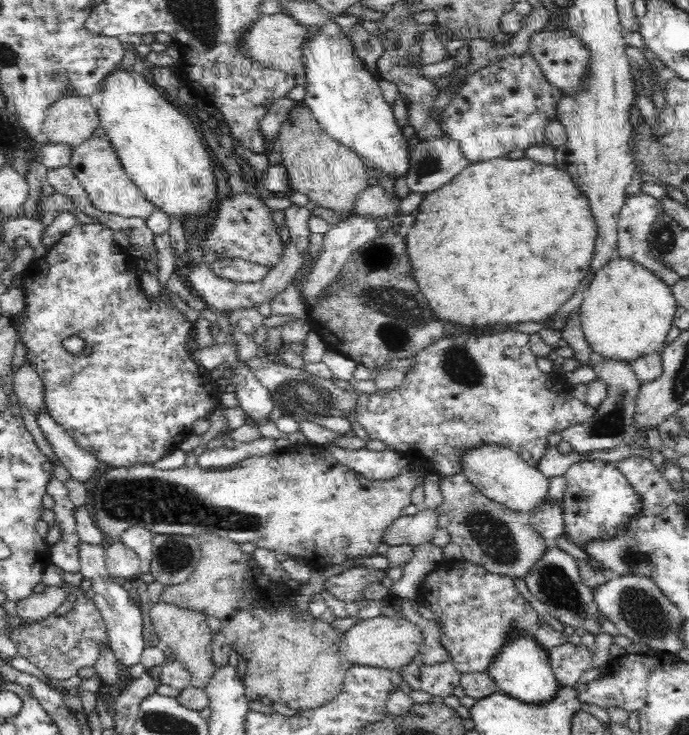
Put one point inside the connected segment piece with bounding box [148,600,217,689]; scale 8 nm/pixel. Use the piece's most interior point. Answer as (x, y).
(184, 633)

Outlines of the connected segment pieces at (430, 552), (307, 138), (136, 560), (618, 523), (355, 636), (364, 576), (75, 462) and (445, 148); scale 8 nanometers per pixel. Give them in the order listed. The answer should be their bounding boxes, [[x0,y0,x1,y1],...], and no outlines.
[[389,542,444,600],[277,104,368,214],[104,538,142,582],[563,459,641,546],[338,617,424,670],[324,567,387,602],[36,405,100,483],[405,136,471,195]]

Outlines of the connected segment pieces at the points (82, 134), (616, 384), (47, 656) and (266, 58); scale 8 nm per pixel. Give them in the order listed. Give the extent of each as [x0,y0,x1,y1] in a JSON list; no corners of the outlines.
[[42,88,98,145],[558,360,641,453],[9,595,109,680],[241,13,317,74]]

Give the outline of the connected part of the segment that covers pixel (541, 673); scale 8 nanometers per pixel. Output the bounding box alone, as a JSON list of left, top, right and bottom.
[487,628,560,704]

